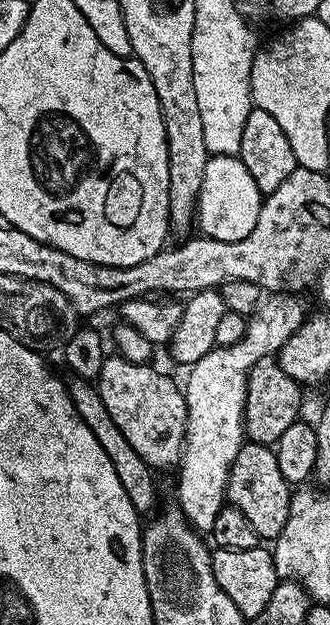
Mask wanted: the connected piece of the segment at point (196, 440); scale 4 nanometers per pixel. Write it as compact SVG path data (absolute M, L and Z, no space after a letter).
M273 294L270 298L262 299L261 304L252 316L248 317L245 333L239 342L222 348L214 347L199 362L195 362L188 369L189 377L183 380L185 393L185 405L187 406L187 430L185 431L185 446L181 449L181 463L177 476L177 500L181 513L185 515L185 521L195 531L208 534L215 523L215 517L219 510L224 508L227 501L227 478L231 466L235 462L235 454L239 454L241 445L246 443L245 435L245 399L247 398L247 382L249 372L259 362L276 357L278 352L289 339L299 330L307 317L305 304L297 296L281 296L285 294Z

